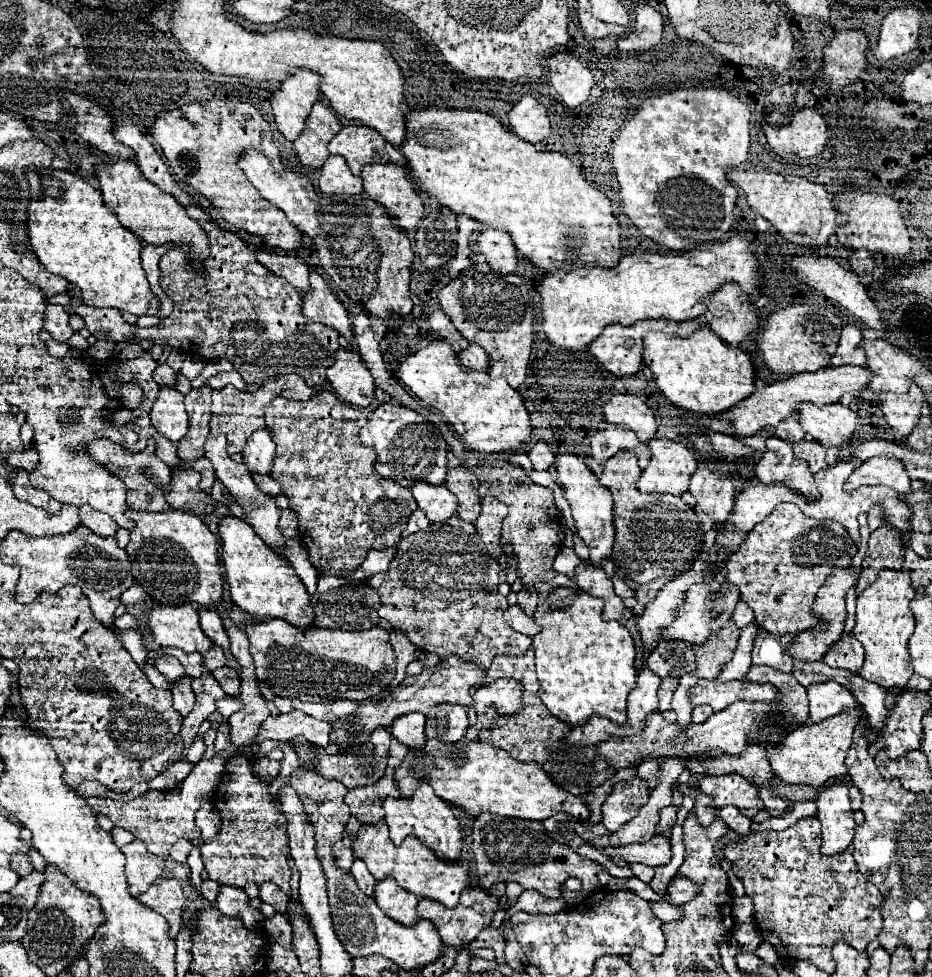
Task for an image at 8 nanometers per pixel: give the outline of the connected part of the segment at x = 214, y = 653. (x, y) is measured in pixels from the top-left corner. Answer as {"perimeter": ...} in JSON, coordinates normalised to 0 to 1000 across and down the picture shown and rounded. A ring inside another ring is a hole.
{"perimeter":[[[226,662],[222,668],[218,668],[216,681],[218,681],[220,685],[224,685],[224,687],[231,687],[231,685],[239,683],[239,681],[241,681],[241,670],[239,670],[239,666],[235,666],[235,662]]]}

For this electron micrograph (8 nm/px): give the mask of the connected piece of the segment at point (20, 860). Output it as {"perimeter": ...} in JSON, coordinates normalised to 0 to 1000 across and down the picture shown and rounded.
{"perimeter":[[[12,875],[12,889],[20,896],[20,898],[27,898],[27,896],[31,896],[31,894],[35,894],[38,889],[35,889],[35,885],[33,885],[33,881],[31,881],[31,877],[29,875]]]}

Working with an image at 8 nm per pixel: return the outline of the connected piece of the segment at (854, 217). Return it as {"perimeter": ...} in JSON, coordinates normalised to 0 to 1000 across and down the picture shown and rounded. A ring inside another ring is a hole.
{"perimeter":[[[905,195],[894,202],[894,212],[909,222],[907,230],[902,230],[896,241],[902,251],[911,255],[930,255],[935,259],[947,257],[956,261],[971,261],[977,255],[977,243],[965,218],[965,210],[954,200],[943,198],[926,198],[926,195]]]}

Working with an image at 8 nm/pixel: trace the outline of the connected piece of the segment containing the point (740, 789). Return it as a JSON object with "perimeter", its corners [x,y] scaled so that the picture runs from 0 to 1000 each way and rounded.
{"perimeter":[[[774,793],[774,795],[754,795],[746,801],[750,810],[765,816],[763,826],[774,828],[778,824],[786,824],[797,832],[814,830],[819,820],[814,818],[814,810],[802,801],[795,793]]]}

